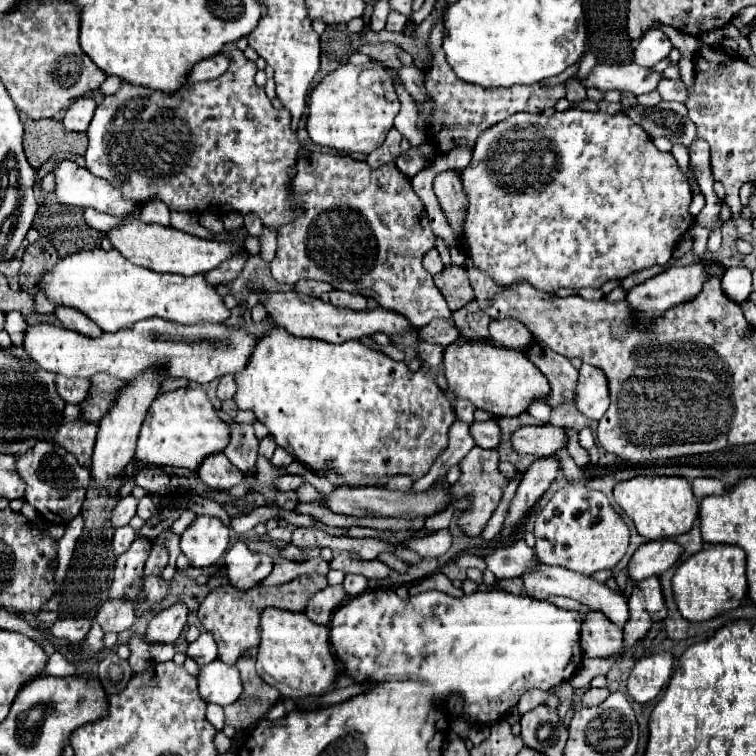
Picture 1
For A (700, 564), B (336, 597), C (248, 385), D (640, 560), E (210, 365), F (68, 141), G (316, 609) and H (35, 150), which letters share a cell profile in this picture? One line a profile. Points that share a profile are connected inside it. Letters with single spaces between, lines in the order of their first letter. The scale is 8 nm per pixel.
A
B G
C
D
E
F H

